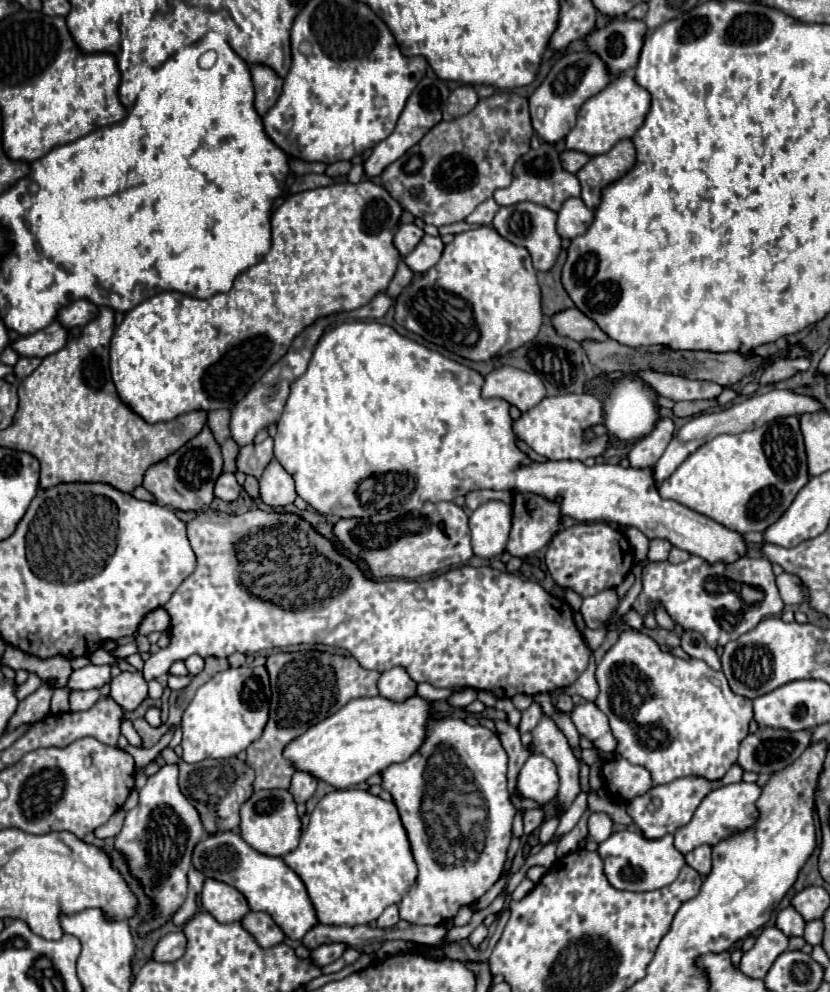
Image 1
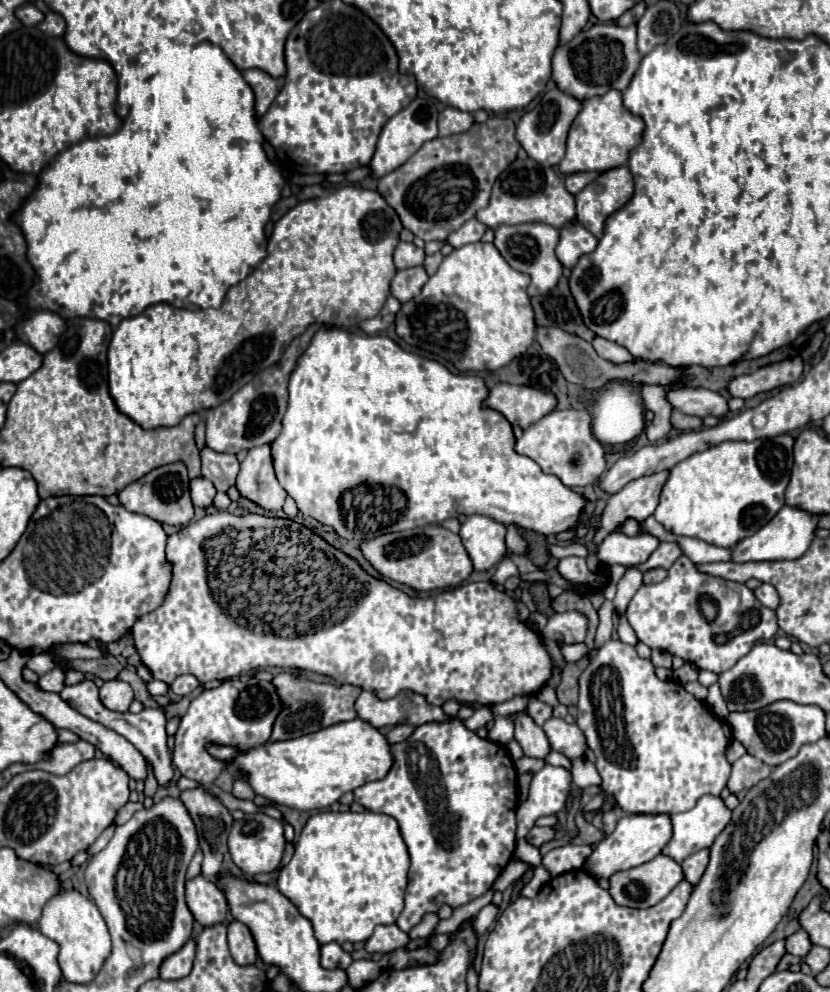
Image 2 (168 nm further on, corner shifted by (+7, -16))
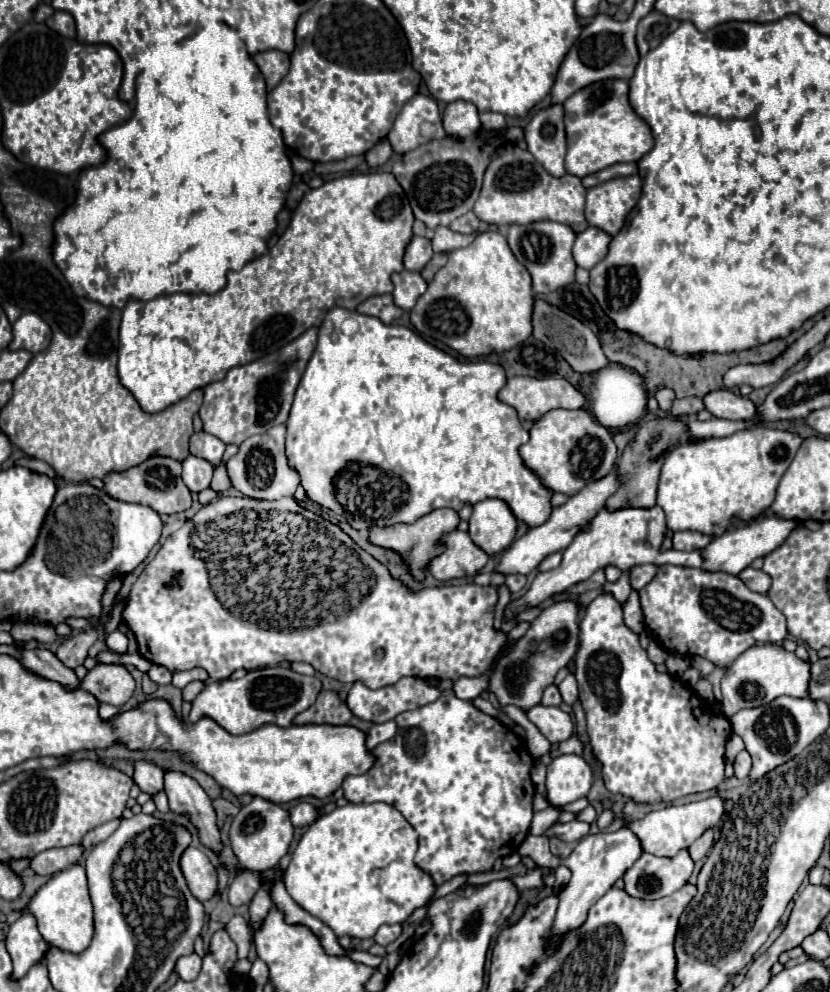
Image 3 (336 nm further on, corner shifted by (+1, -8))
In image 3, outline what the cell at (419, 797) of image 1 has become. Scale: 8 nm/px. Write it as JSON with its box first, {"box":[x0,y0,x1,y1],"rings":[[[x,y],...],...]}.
{"box":[343,690,535,886],"rings":[[[445,690],[433,704],[399,714],[395,722],[399,726],[395,738],[373,748],[377,756],[373,768],[361,776],[347,776],[343,782],[345,798],[353,804],[385,802],[395,806],[417,830],[419,850],[415,864],[433,878],[435,886],[461,874],[491,872],[497,856],[503,858],[517,852],[529,834],[533,818],[531,802],[535,794],[535,786],[529,778],[533,758],[525,740],[497,718],[479,712],[471,702],[459,700],[451,690]]]}

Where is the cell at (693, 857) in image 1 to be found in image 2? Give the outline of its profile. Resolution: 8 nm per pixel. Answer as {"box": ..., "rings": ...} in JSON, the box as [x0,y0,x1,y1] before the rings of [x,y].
{"box":[681,848,709,884],"rings":[[[703,848],[701,852],[695,852],[691,856],[687,856],[683,862],[681,862],[681,868],[685,872],[685,880],[689,884],[697,884],[707,868],[707,862],[709,862],[709,848]]]}

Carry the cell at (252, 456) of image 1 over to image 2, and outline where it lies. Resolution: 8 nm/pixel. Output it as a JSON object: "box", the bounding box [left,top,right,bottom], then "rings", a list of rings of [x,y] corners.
{"box":[199,446,239,492],"rings":[[[205,446],[203,450],[199,450],[199,456],[201,456],[201,474],[209,478],[219,492],[225,492],[229,486],[235,484],[239,472],[239,462],[235,454],[221,454]]]}

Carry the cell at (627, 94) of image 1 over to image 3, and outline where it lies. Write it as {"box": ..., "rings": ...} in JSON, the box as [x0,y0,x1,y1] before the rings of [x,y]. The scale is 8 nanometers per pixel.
{"box":[563,80,653,178],"rings":[[[603,80],[581,88],[563,102],[567,130],[565,170],[569,174],[583,178],[617,162],[637,162],[653,148],[651,128],[631,108],[627,90],[629,84],[625,80]]]}

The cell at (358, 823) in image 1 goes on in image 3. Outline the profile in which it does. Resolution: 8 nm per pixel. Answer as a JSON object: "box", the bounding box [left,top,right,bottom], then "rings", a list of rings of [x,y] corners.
{"box":[283,804,435,938],"rings":[[[347,804],[317,818],[299,840],[285,870],[283,884],[289,896],[311,916],[325,922],[339,938],[373,938],[383,924],[401,924],[411,912],[423,906],[435,892],[431,876],[413,862],[417,852],[417,832],[405,816],[391,804]]]}

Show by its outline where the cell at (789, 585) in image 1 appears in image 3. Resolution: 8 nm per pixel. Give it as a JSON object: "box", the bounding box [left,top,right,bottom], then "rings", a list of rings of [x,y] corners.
{"box":[739,568,771,594],"rings":[[[745,568],[739,578],[753,590],[759,594],[767,594],[771,588],[771,576],[765,574],[763,570],[755,570],[755,568]]]}

